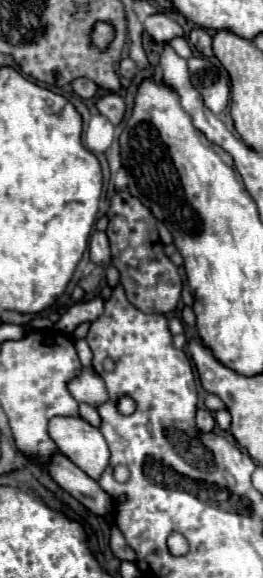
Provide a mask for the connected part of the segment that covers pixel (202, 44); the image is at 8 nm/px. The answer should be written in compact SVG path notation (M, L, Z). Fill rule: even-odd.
M194 28L188 36L188 42L192 46L196 46L196 50L200 50L204 56L212 58L214 50L212 50L212 34L208 34L208 30L204 28Z

